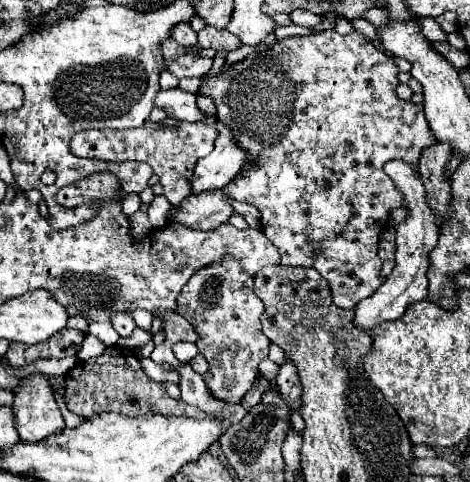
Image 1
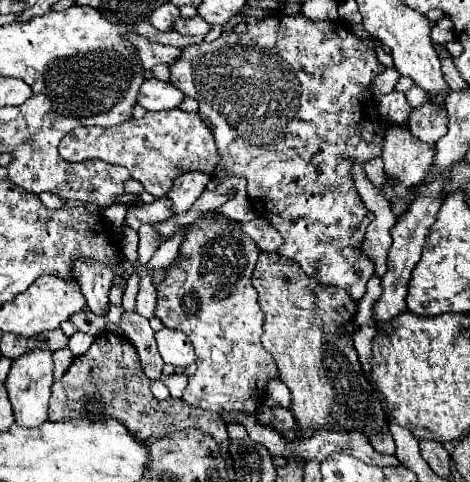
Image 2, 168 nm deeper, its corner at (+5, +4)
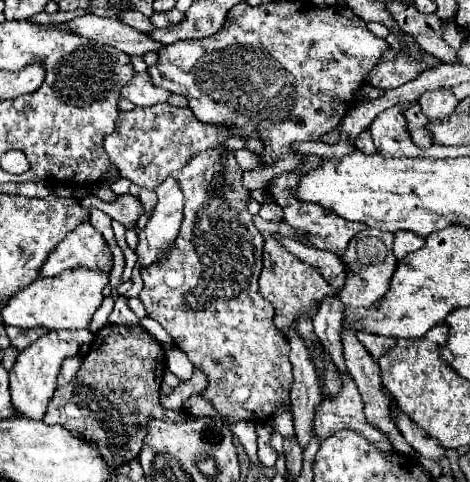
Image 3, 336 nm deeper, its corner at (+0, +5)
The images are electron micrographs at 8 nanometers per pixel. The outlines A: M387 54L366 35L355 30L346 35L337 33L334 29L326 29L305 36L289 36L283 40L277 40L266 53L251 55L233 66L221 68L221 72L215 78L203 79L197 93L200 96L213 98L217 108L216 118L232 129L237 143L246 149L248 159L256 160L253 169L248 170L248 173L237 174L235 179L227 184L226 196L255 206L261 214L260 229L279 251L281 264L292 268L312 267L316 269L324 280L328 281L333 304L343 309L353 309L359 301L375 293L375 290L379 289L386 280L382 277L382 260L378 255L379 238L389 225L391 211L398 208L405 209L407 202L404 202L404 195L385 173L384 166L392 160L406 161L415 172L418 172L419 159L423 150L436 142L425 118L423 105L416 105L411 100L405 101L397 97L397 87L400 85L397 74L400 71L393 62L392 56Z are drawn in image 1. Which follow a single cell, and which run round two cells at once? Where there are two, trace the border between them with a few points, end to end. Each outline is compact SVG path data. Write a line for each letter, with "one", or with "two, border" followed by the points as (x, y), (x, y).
A: one

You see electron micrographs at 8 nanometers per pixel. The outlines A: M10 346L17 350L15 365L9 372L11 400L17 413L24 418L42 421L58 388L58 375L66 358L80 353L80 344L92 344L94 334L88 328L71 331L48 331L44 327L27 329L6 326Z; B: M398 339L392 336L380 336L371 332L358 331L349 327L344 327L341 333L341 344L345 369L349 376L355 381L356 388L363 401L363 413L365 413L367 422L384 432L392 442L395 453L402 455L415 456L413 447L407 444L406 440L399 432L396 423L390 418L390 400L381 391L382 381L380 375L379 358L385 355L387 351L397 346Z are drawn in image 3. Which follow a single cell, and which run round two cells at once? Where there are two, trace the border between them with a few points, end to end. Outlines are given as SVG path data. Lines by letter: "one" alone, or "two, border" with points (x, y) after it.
A: two, border (48, 332), (36, 338), (19, 352)
B: two, border (358, 331), (356, 337), (370, 355), (378, 360)

